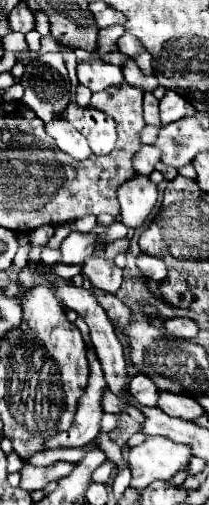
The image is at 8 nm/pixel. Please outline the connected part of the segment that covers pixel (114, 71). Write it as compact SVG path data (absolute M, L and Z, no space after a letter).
M80 61L76 73L80 83L90 91L104 91L108 87L122 85L124 79L120 67L104 61Z

